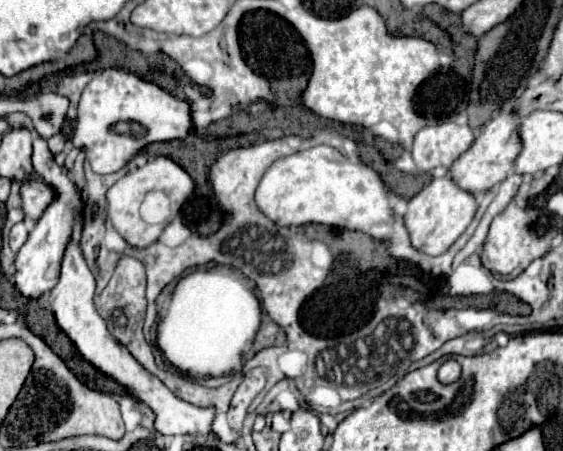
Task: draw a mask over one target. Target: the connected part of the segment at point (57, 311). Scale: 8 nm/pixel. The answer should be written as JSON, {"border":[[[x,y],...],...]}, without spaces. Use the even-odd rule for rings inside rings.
{"border":[[[70,239],[64,259],[62,259],[62,271],[60,271],[60,281],[50,293],[50,303],[52,303],[52,313],[56,317],[58,327],[66,333],[66,337],[76,345],[78,353],[82,355],[84,361],[88,361],[92,367],[100,369],[104,375],[112,377],[118,385],[126,387],[128,393],[148,405],[156,419],[154,419],[154,429],[162,435],[210,435],[210,427],[214,421],[214,409],[212,407],[196,407],[190,405],[182,399],[178,399],[158,377],[148,373],[130,353],[126,347],[122,347],[108,331],[104,319],[98,315],[94,307],[94,275],[86,265],[86,259],[82,255],[80,245]]]}

